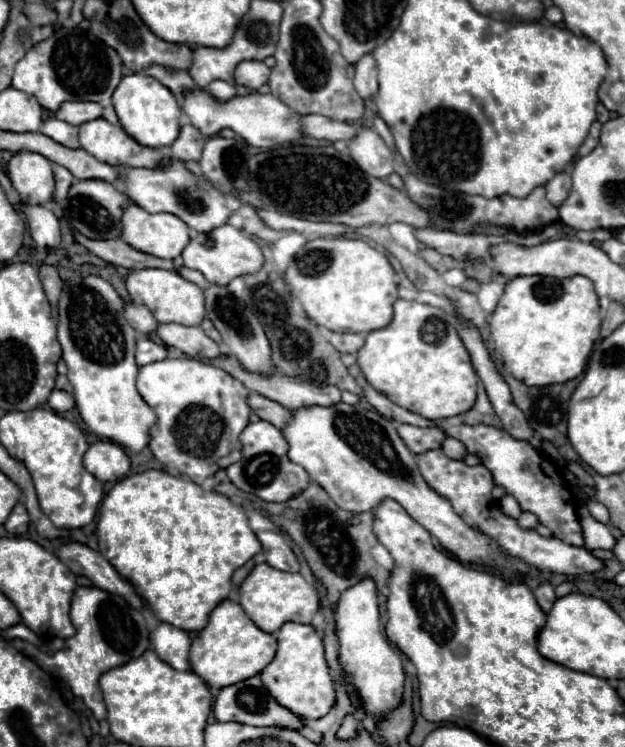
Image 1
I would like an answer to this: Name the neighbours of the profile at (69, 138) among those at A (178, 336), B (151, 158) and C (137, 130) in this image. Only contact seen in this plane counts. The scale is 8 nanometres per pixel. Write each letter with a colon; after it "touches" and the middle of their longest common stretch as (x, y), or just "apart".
A: apart
B: touches (78, 137)
C: apart

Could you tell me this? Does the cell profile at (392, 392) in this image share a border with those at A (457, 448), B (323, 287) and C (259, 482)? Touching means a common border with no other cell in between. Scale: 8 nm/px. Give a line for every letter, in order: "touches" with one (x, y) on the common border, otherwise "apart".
A: apart
B: touches (388, 323)
C: apart

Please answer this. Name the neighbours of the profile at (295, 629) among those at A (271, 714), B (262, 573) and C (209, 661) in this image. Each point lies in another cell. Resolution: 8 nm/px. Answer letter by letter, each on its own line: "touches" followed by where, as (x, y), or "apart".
A: touches (278, 701)
B: touches (296, 622)
C: touches (273, 656)

